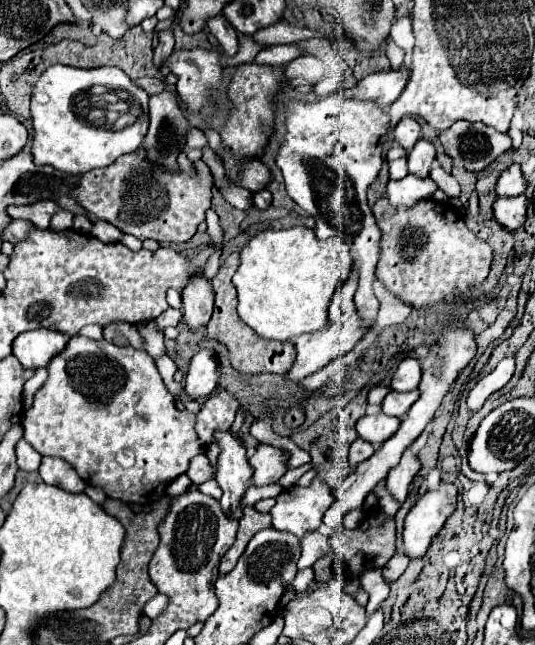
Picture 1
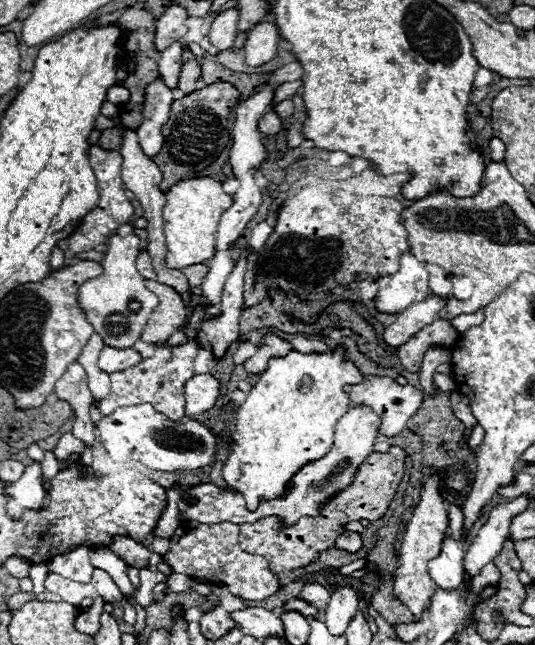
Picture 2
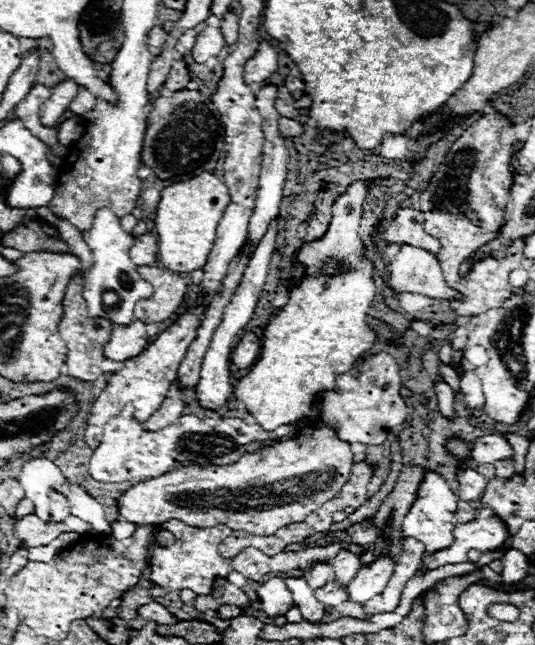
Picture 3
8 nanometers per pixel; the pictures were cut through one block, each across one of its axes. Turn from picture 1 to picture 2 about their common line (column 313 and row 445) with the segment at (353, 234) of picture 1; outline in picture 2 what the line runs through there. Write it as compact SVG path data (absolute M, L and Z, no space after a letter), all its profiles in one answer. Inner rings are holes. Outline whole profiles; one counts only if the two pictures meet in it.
M148 404L114 410L98 422L98 432L100 444L114 460L140 460L144 466L162 472L196 470L208 466L216 454L218 444L218 438L210 434L210 430L200 422L172 422Z

